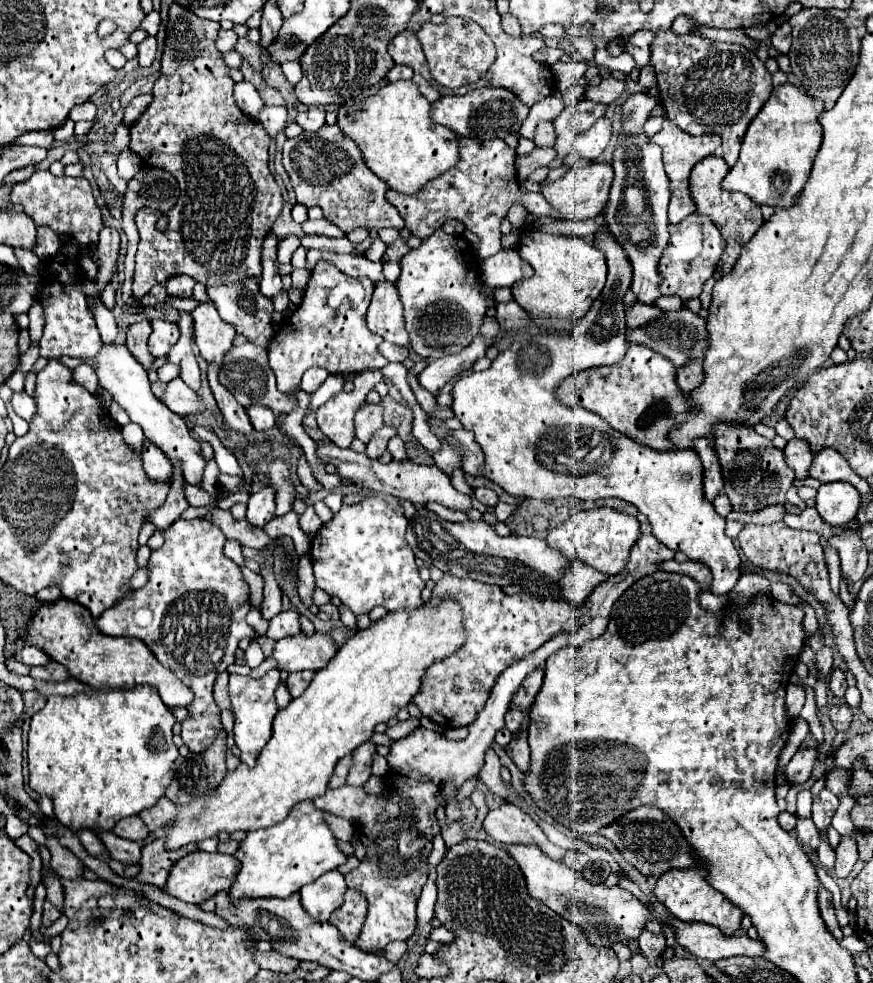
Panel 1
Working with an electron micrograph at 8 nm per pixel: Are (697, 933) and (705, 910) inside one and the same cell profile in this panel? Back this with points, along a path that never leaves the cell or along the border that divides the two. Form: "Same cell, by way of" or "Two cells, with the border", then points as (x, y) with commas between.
Two cells, with the border (674, 919), (679, 919), (683, 922), (688, 923), (710, 924), (712, 927), (719, 928), (719, 930), (723, 932), (723, 934), (736, 935), (739, 933)

